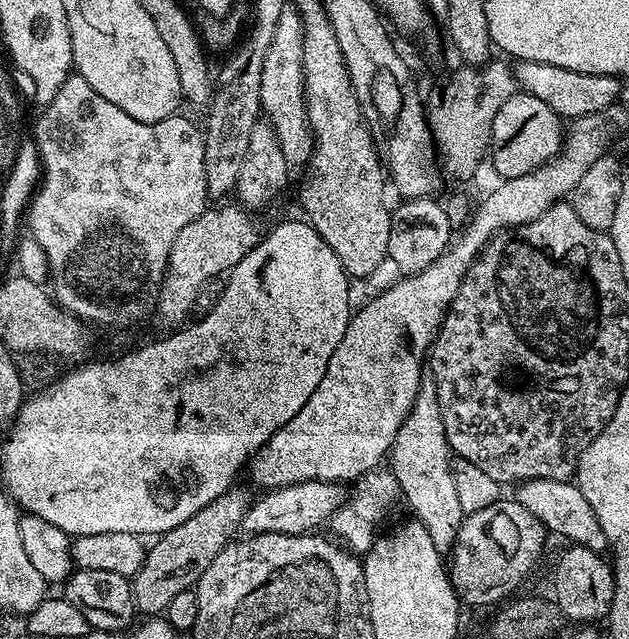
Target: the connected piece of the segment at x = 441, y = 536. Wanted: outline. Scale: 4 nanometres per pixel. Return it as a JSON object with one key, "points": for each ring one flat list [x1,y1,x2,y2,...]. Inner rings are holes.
{"points":[[431,377,420,380,420,391,412,405,412,411,402,420,398,436,394,436,390,451,390,469,398,480,403,501,408,501,412,509,411,517,426,528,434,548,444,556,451,551,458,536,460,521,464,519,462,503,458,501,458,492,452,475,453,459,450,457,446,428,442,424,442,412,438,404,438,392]]}

